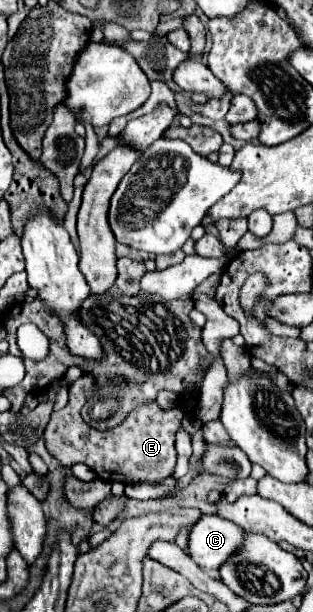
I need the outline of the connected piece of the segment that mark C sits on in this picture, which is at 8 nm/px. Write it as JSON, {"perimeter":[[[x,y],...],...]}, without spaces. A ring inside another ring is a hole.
{"perimeter":[[[205,514],[189,532],[191,558],[205,570],[219,570],[221,562],[227,562],[245,544],[245,534],[229,520]]]}

